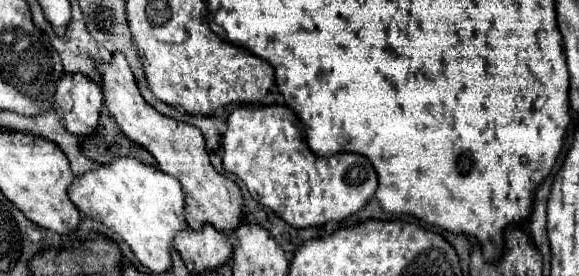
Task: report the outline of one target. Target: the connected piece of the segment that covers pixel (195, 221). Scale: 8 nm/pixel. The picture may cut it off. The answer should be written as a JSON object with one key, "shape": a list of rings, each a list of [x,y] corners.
{"shape":[[[114,52],[110,62],[96,64],[96,70],[102,76],[102,94],[104,94],[104,106],[108,112],[116,118],[122,132],[146,148],[158,162],[158,168],[170,176],[174,176],[184,190],[184,216],[188,220],[188,226],[192,230],[202,230],[202,226],[208,222],[218,232],[228,234],[234,232],[242,220],[242,192],[238,184],[214,170],[210,164],[202,132],[196,126],[176,122],[160,112],[156,112],[142,96],[136,86],[136,80],[132,76],[132,70],[124,58],[122,52]]]}

